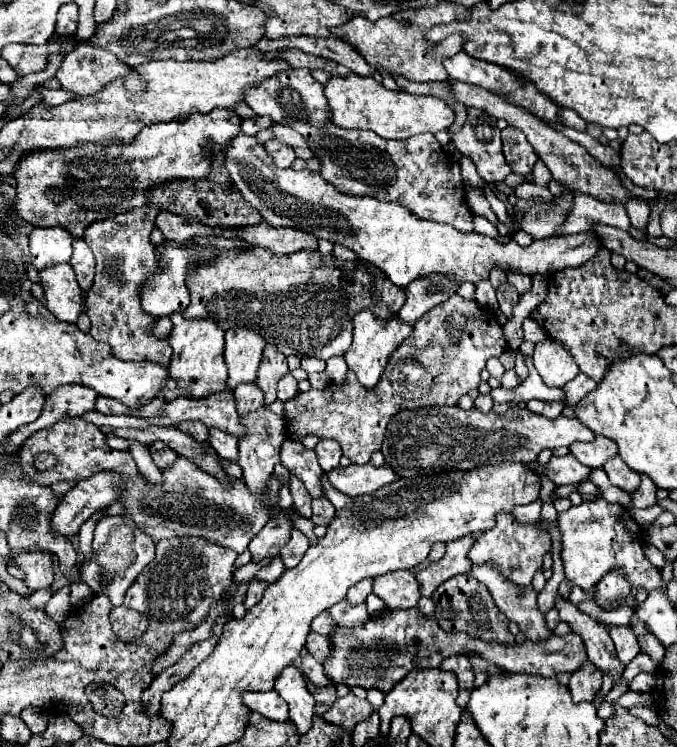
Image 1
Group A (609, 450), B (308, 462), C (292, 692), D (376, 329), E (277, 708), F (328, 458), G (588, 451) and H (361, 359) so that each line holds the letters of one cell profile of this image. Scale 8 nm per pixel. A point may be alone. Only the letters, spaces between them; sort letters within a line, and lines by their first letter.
A G
B
C
D H
E
F

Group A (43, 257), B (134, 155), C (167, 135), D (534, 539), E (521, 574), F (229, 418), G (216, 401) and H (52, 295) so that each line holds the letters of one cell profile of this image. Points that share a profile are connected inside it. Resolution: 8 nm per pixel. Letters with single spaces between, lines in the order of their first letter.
A
B C
D E
F G
H

